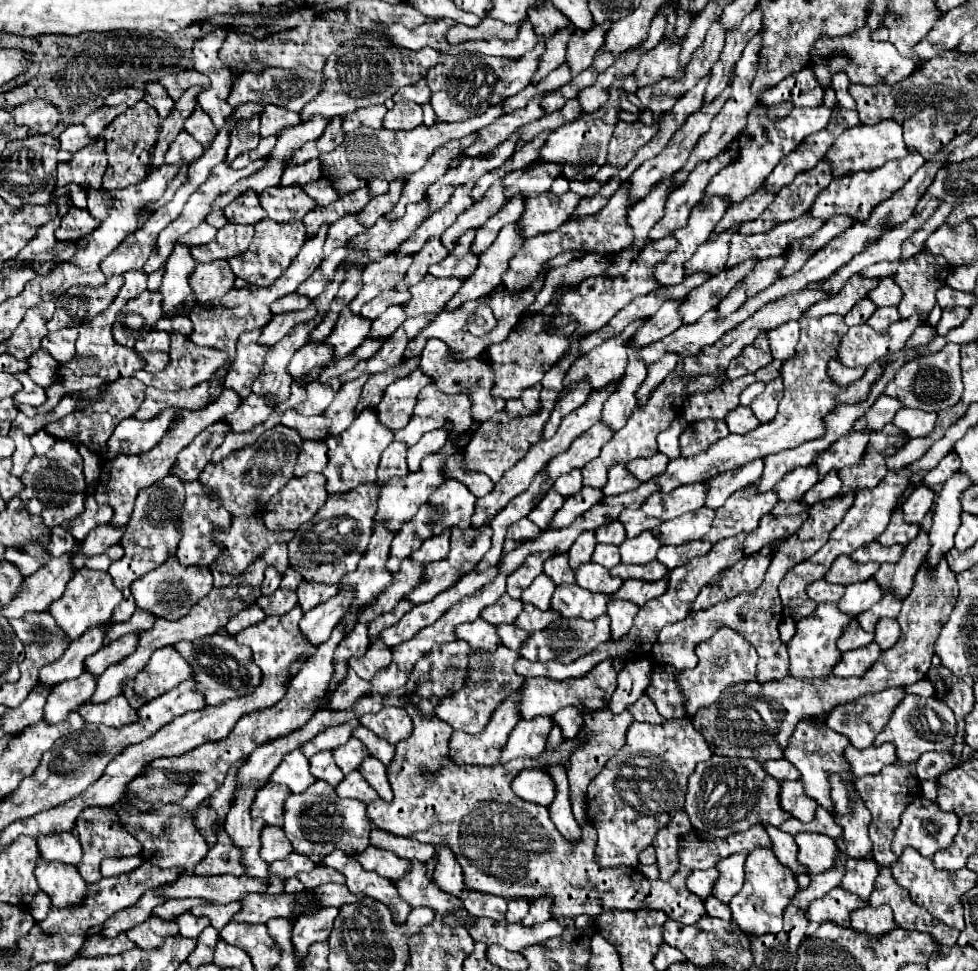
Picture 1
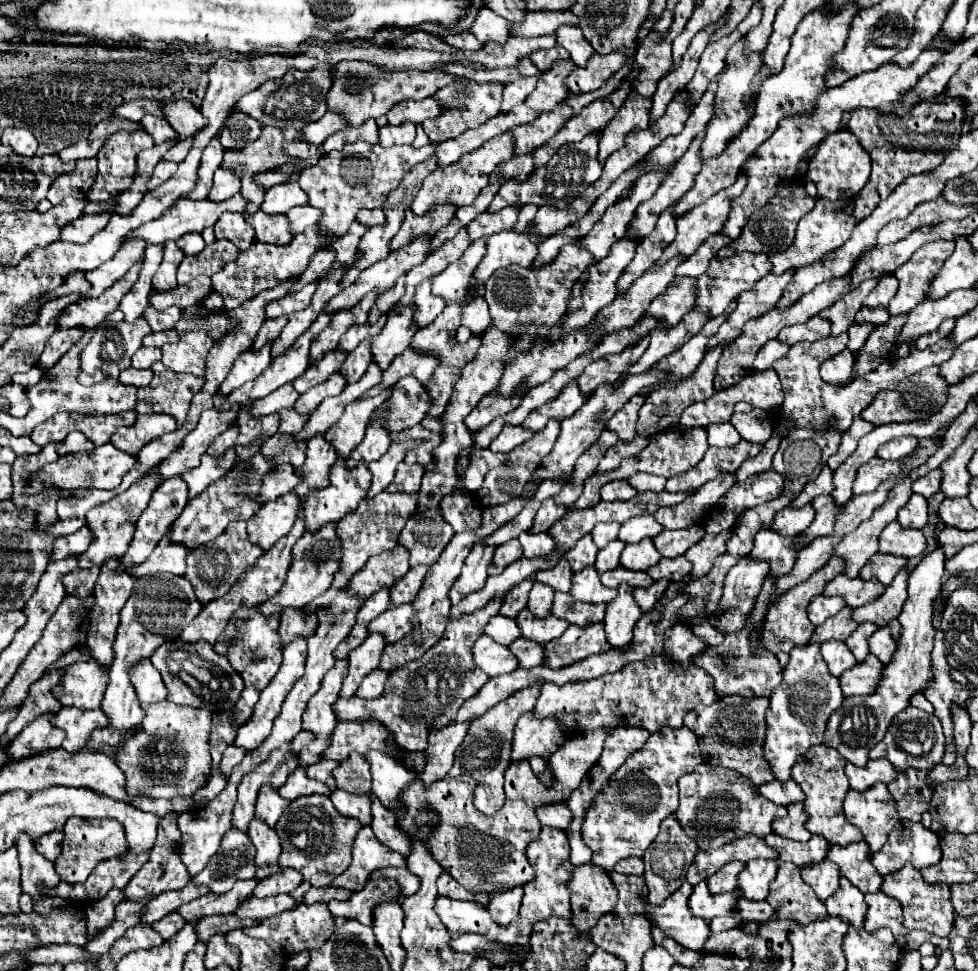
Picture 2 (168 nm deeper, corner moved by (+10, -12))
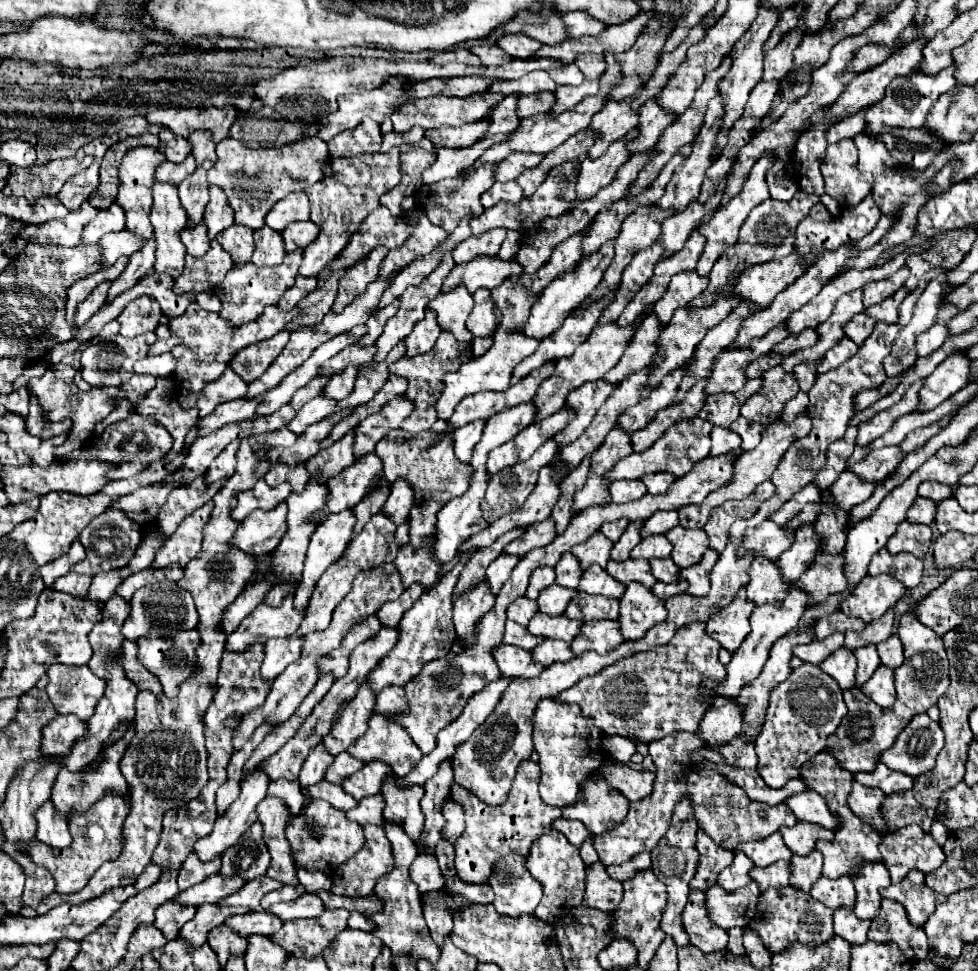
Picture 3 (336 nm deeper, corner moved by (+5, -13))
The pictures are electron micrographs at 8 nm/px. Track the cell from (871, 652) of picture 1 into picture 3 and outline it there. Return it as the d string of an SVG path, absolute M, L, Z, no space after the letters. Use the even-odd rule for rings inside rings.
M880 666L872 680L868 680L868 684L864 684L862 692L872 698L878 706L882 708L890 708L896 702L896 690L894 690L894 670L888 666Z

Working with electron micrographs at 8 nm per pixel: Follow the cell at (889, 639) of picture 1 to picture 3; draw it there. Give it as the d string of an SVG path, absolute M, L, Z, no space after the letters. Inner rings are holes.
M892 634L886 642L878 644L876 650L878 650L878 656L880 656L882 664L888 666L888 668L892 668L892 670L898 668L902 664L902 660L904 660L904 656L902 656L902 644L900 644L900 638L896 634Z

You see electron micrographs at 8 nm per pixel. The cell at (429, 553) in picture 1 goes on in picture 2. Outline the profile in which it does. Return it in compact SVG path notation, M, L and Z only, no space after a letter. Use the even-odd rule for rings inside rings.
M419 565L419 567L411 567L407 571L405 577L397 579L395 585L391 587L391 607L399 605L399 603L407 603L407 601L413 601L423 585L423 579L427 575L427 567Z

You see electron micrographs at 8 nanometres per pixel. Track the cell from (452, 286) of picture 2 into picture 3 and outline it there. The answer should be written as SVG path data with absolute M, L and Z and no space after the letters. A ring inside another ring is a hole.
M456 288L452 294L440 294L432 304L428 304L430 310L436 312L438 324L442 330L452 332L456 340L470 342L474 336L464 326L468 312L472 310L472 296L466 292L466 288Z

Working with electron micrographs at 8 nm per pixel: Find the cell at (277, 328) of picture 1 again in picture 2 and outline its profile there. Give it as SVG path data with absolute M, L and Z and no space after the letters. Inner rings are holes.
M267 343L263 345L261 349L249 349L245 353L239 355L239 359L235 359L233 363L233 369L229 371L227 379L223 381L221 385L221 391L225 395L229 395L233 389L241 387L243 383L251 381L251 379L257 379L267 367L269 367L269 353L271 353L271 345L273 343Z

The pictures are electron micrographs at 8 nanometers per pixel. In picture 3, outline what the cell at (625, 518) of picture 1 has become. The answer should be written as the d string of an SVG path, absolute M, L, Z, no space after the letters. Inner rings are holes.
M670 510L670 512L656 512L656 516L652 516L652 520L646 520L646 522L644 522L642 536L666 534L666 532L672 530L674 526L678 526L678 512L676 512L676 510Z

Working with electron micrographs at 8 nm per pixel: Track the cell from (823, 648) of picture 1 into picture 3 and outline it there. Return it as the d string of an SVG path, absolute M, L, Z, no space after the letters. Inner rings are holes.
M802 664L792 670L788 680L778 684L770 694L764 732L756 738L758 774L770 788L782 788L788 780L800 776L800 768L818 752L824 750L826 738L836 732L848 708L842 700L842 690L830 676L820 672L820 666ZM826 690L826 692L816 692Z

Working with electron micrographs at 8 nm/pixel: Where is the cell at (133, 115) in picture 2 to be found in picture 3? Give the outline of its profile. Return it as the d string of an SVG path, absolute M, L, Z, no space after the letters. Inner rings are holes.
M222 106L222 108L156 108L148 112L152 124L162 124L170 128L176 136L188 138L194 130L208 130L212 142L222 142L230 138L230 128L238 118L240 108Z

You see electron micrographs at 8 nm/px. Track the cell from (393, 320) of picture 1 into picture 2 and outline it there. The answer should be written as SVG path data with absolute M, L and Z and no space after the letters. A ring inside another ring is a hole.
M367 339L367 341L359 343L359 347L347 355L341 371L343 371L343 375L347 375L349 383L355 383L363 377L369 363L371 363L371 341Z

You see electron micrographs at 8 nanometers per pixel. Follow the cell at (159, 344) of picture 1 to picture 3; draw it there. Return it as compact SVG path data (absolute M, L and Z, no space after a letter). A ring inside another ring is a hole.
M172 354L146 356L134 364L136 374L152 374L152 376L170 376L176 368L176 360Z

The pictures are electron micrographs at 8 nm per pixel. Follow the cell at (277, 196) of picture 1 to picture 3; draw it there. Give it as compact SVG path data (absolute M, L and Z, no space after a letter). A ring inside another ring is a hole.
M264 226L254 232L254 256L252 264L256 266L278 266L286 252L284 252L284 240L280 240L280 232L272 232L272 228Z

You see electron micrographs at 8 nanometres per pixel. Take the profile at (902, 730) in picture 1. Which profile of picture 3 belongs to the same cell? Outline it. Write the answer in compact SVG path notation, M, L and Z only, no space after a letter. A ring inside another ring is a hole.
M920 714L912 720L912 724L908 724L908 728L904 728L896 746L880 756L880 762L884 762L890 770L916 778L934 768L942 746L944 732L940 724L932 722L928 714Z

